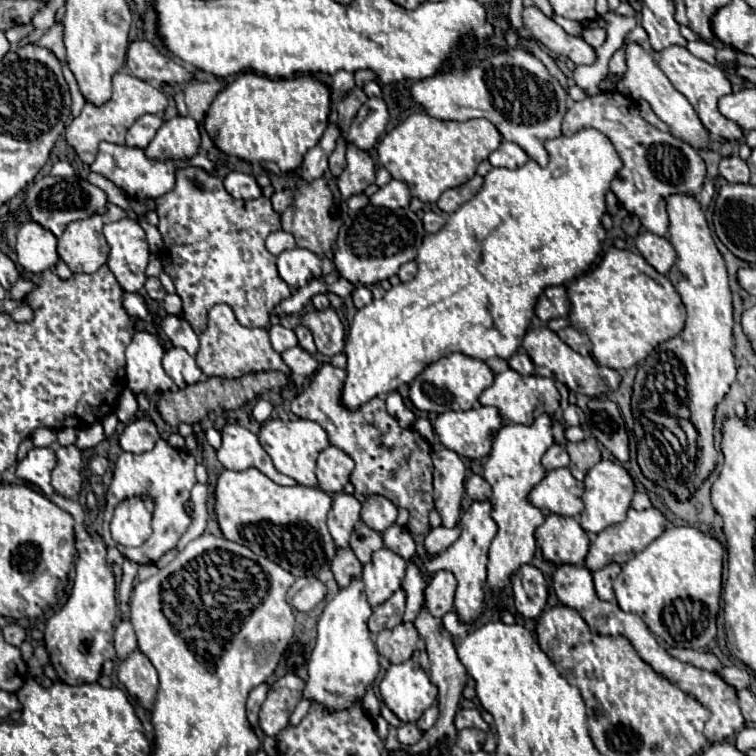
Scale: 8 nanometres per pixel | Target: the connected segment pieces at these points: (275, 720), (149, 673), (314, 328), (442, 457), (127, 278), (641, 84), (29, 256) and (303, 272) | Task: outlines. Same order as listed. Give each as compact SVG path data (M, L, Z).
M287 673L271 685L259 711L259 727L265 735L275 737L289 723L289 715L295 711L295 705L303 697L303 689L305 681L295 673Z
M135 649L119 663L117 677L133 699L137 699L145 709L153 707L153 699L159 687L157 671L153 663L141 653L141 649Z
M335 309L325 311L313 311L305 315L297 315L295 325L307 325L315 337L317 351L325 357L333 357L339 353L345 353L345 329L341 319L337 317Z
M435 443L431 447L433 457L433 497L435 497L435 509L439 511L443 519L443 527L451 529L459 523L461 517L461 501L463 501L463 481L465 481L465 465L459 459L459 455L451 449L447 449L441 443Z
M123 217L103 227L103 235L111 247L109 269L125 291L141 291L145 283L145 267L149 261L149 245L145 231L135 219Z
M629 41L623 45L623 51L625 51L625 59L627 59L627 73L625 77L617 83L617 91L621 91L625 97L629 99L645 99L651 109L657 113L657 117L661 121L665 121L669 127L671 127L671 133L679 139L683 139L685 143L693 145L695 149L699 147L707 147L707 131L705 127L701 125L695 109L691 107L691 103L671 85L671 81L663 75L663 71L659 69L655 57L645 49L641 47L639 43L635 41Z
M23 221L17 233L17 263L27 273L43 273L53 269L59 261L57 255L57 239L51 231L37 227L37 223Z
M289 249L277 257L279 277L289 287L305 287L311 279L321 279L321 257L311 253L309 249Z

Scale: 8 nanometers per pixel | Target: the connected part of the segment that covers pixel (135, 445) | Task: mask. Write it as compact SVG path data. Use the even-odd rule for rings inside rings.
M141 415L131 419L125 425L125 431L119 437L119 445L123 451L129 451L129 453L147 453L155 447L157 439L159 439L159 433L155 423L145 415Z

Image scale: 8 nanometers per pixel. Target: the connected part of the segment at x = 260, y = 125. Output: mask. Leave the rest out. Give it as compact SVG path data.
M241 73L211 103L205 129L225 153L249 163L275 163L281 173L301 167L303 155L321 139L329 125L331 93L315 77L269 79L257 73Z

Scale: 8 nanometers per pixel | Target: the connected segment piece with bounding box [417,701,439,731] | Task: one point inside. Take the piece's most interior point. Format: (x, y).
(428, 719)

